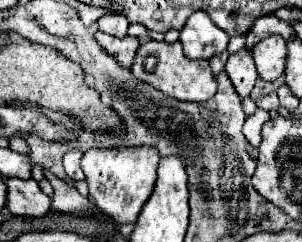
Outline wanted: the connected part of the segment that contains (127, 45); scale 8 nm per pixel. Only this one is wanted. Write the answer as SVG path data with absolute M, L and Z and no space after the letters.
M96 32L94 34L98 44L110 54L110 56L116 56L116 60L120 60L120 64L124 64L124 68L130 68L132 62L134 62L134 56L140 48L140 42L138 38L134 36L126 36L126 38L116 38L116 36L110 36L106 32Z

